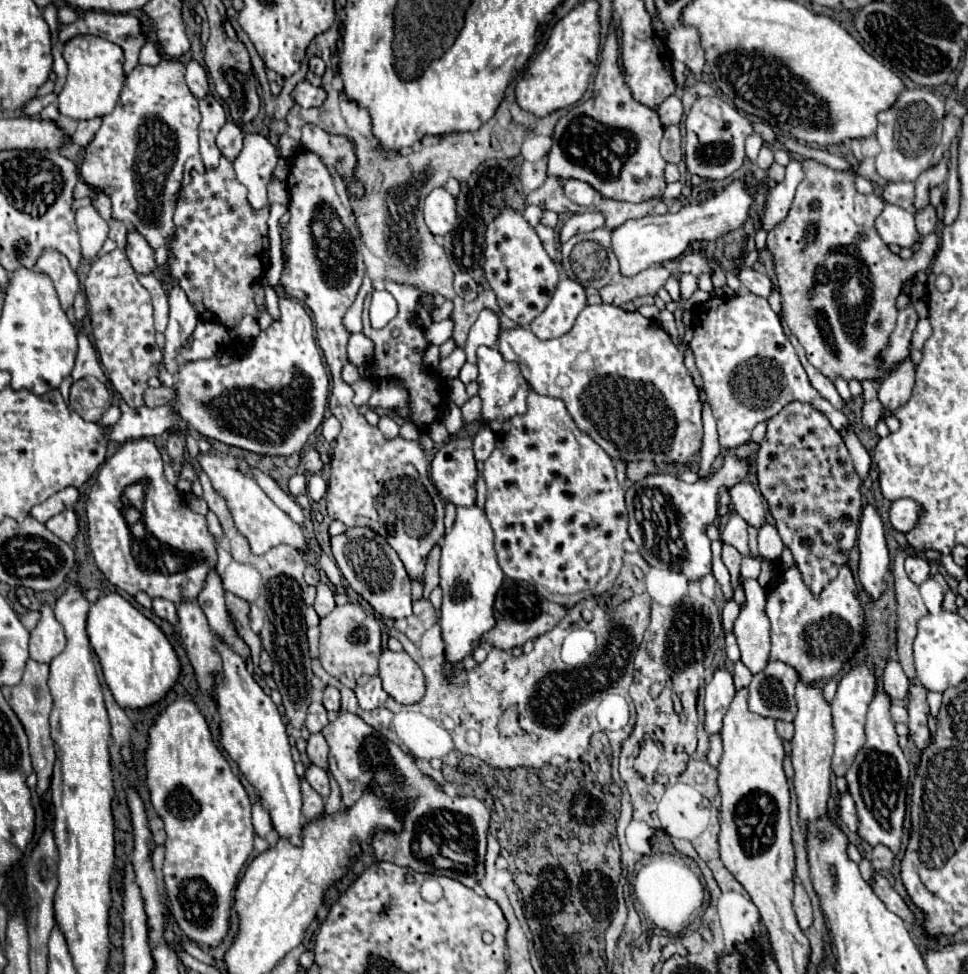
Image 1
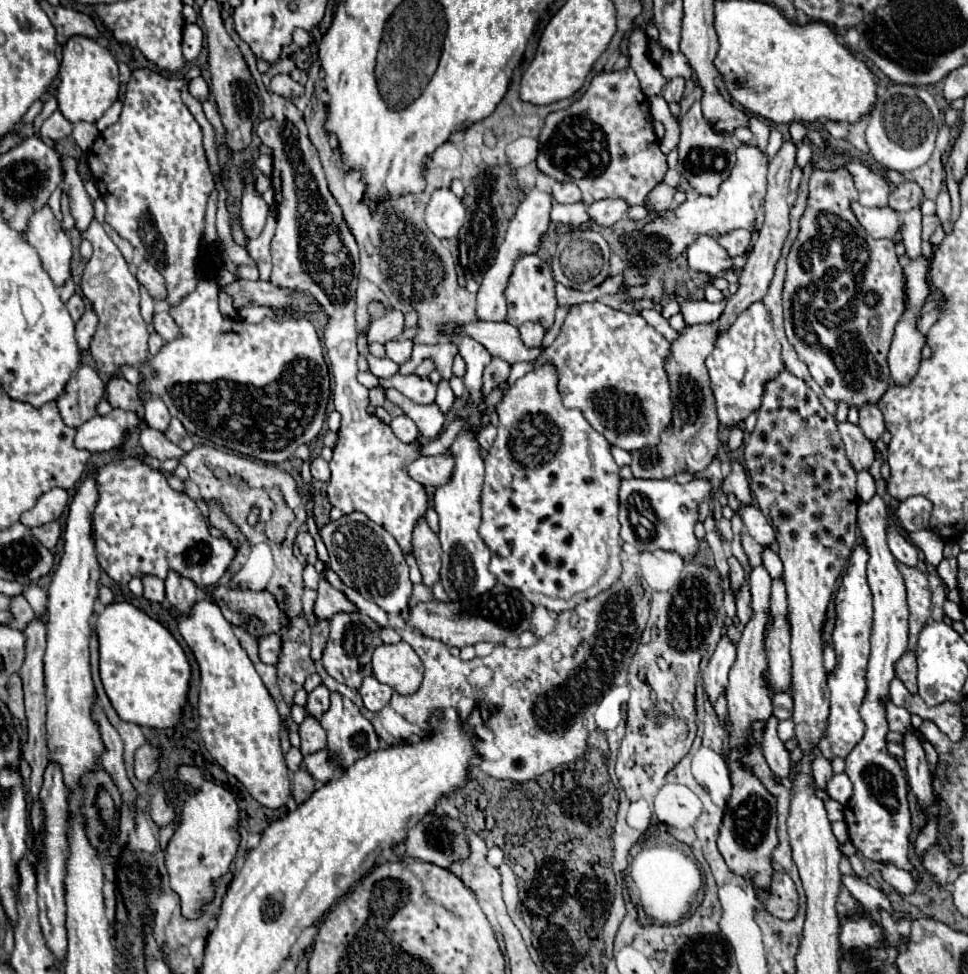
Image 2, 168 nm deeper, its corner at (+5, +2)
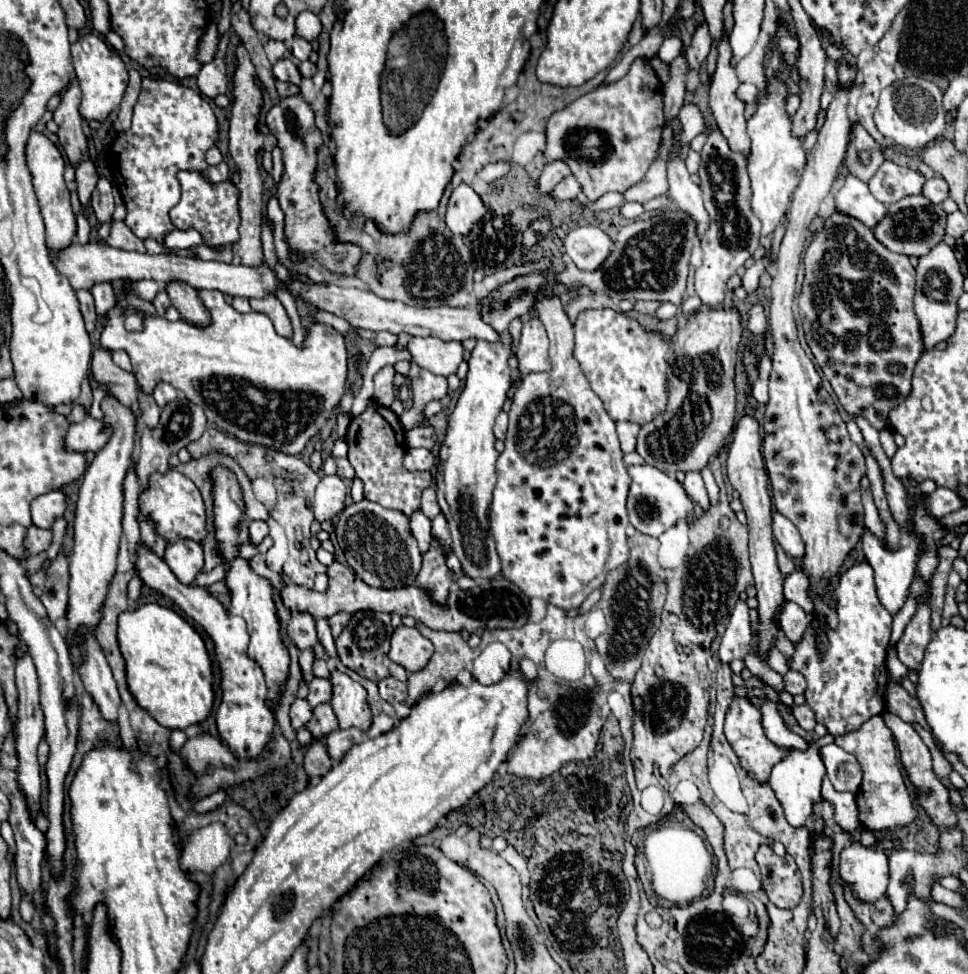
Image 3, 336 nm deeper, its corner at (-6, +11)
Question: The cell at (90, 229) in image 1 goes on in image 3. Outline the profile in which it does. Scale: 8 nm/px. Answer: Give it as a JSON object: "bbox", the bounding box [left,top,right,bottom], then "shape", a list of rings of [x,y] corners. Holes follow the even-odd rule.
{"bbox":[54,79,88,165],"shape":[[[72,79],[66,93],[62,95],[58,109],[54,111],[54,121],[56,125],[60,125],[58,139],[72,165],[76,165],[76,161],[80,161],[82,153],[88,149],[88,141],[82,133],[82,117],[78,113],[80,97],[82,97],[82,91],[78,85],[78,79]]]}

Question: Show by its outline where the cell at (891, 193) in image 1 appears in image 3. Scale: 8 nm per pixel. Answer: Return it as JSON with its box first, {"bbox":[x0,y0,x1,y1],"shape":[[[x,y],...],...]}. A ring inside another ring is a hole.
{"bbox":[924,177,948,203],"shape":[[[942,177],[928,179],[924,185],[924,197],[928,197],[932,203],[942,203],[948,199],[948,183]]]}

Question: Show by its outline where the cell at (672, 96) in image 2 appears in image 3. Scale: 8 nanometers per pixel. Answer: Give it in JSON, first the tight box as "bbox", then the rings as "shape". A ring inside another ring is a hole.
{"bbox":[686,23,712,69],"shape":[[[700,23],[692,35],[692,43],[686,49],[686,59],[690,69],[700,69],[702,63],[706,61],[708,53],[710,53],[710,45],[712,45],[712,37],[708,33],[708,25]]]}

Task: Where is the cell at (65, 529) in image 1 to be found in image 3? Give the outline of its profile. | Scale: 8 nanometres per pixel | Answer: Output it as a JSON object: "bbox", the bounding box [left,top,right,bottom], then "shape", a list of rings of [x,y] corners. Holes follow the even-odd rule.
{"bbox":[24,525,52,559],"shape":[[[30,525],[24,537],[24,559],[38,555],[50,547],[52,531],[50,529],[36,529],[36,525]]]}

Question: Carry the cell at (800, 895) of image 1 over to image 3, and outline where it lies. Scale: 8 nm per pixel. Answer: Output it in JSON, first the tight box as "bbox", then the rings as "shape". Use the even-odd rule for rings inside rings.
{"bbox":[756,845,802,909],"shape":[[[760,845],[756,861],[762,873],[762,889],[768,899],[780,909],[792,909],[802,897],[802,879],[792,855],[778,857],[772,845]]]}

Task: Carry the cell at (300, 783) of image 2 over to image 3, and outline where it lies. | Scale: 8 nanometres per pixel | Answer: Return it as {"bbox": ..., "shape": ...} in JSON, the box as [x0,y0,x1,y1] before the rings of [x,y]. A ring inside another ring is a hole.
{"bbox":[304,739,332,777],"shape":[[[314,739],[312,745],[308,747],[306,755],[304,755],[304,769],[310,777],[322,777],[330,771],[332,767],[332,759],[328,755],[328,749],[324,745],[324,741]]]}

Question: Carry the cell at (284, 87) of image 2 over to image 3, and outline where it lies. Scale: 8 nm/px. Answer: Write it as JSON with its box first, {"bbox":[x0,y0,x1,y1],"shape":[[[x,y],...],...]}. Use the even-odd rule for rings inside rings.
{"bbox":[272,59,302,85],"shape":[[[280,59],[278,63],[274,63],[274,65],[272,65],[272,73],[274,73],[276,79],[280,79],[280,81],[290,81],[290,83],[294,83],[294,85],[300,85],[300,79],[302,79],[298,67],[296,67],[290,59]]]}

